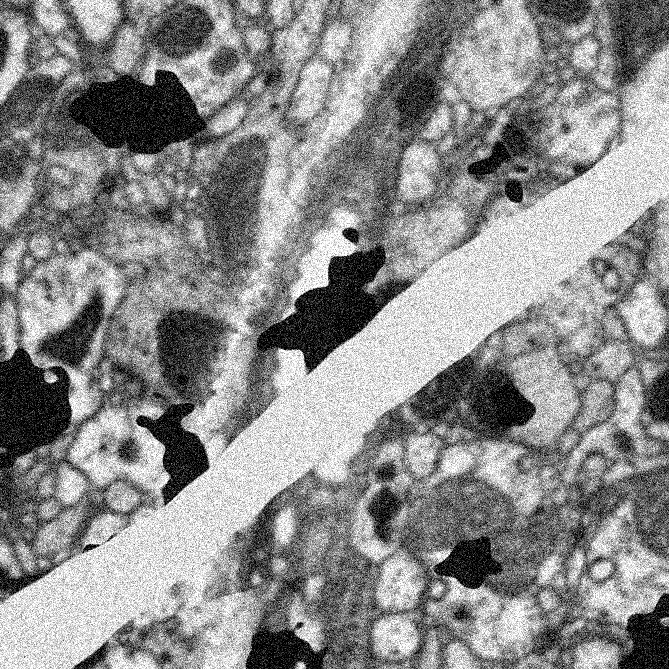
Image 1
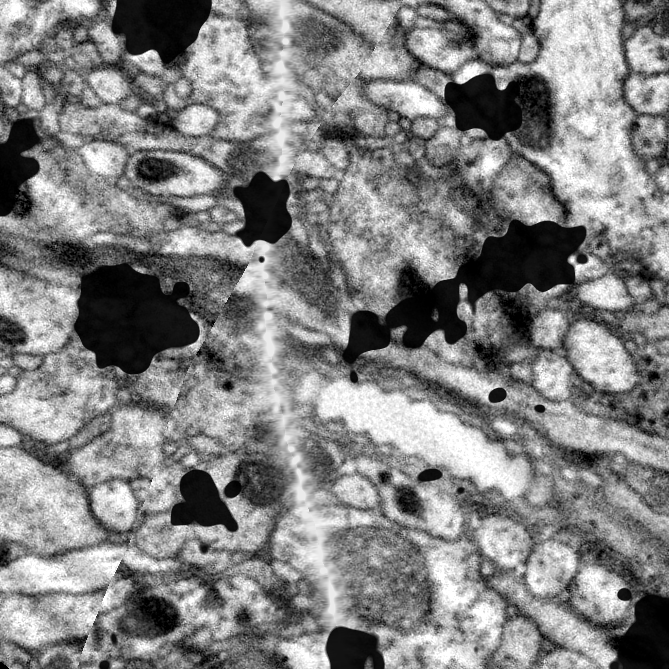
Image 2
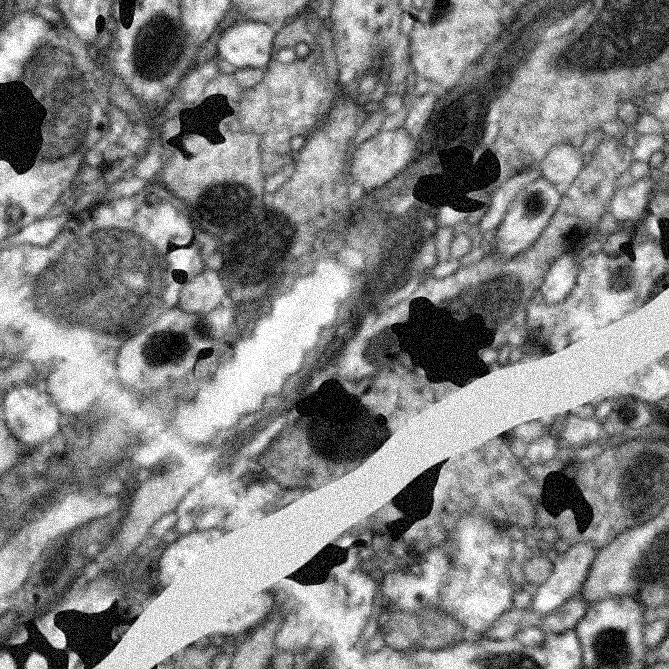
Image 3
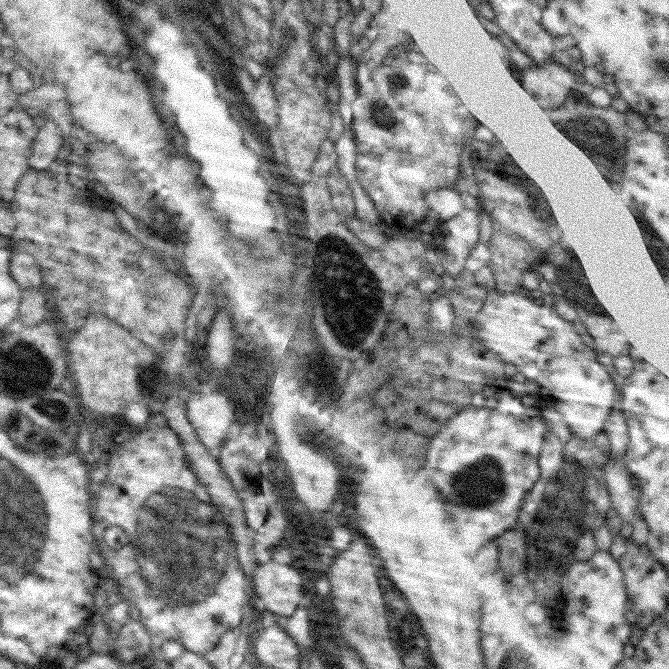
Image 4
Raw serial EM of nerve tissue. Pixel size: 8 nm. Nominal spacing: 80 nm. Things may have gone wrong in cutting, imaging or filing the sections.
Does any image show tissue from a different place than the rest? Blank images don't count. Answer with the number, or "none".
none

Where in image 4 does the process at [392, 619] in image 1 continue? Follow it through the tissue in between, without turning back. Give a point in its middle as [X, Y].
[273, 648]

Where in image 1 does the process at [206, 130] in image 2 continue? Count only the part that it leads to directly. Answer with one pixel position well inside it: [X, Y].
[228, 119]

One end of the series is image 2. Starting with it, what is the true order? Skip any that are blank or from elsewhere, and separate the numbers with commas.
2, 3, 1, 4

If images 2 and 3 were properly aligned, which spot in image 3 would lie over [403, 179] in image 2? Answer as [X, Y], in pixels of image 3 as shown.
[496, 519]

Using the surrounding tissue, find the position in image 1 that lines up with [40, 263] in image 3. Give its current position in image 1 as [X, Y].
[544, 567]

